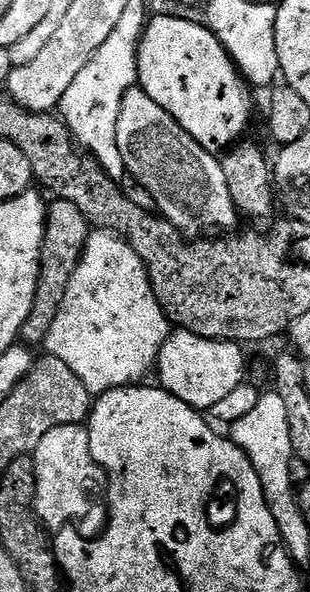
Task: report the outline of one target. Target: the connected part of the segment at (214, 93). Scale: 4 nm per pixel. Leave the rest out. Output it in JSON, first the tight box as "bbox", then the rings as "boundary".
{"bbox":[138,17,254,155],"boundary":[[[152,17],[145,22],[142,39],[138,43],[138,85],[152,100],[160,103],[160,107],[164,107],[164,111],[168,111],[168,115],[172,115],[172,119],[176,119],[176,123],[180,123],[180,127],[184,127],[184,131],[188,131],[188,135],[192,135],[192,139],[196,139],[196,143],[200,143],[200,147],[204,147],[209,153],[218,155],[238,145],[247,136],[246,128],[250,125],[250,112],[254,105],[250,102],[251,90],[247,82],[234,66],[234,61],[220,39],[216,39],[214,32],[206,28],[201,20]]]}

